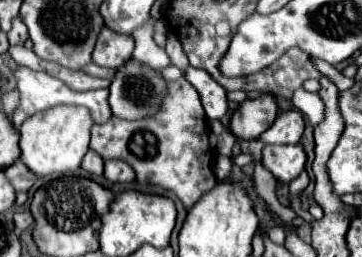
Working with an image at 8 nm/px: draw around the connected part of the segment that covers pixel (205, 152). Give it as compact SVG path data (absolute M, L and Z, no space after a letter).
M182 76L176 82L168 82L168 96L162 104L162 110L146 120L120 120L116 116L112 116L106 124L96 124L92 126L92 142L90 148L94 152L98 152L102 156L102 160L124 160L126 164L130 164L136 172L136 182L138 184L152 184L152 186L160 186L164 190L174 192L186 210L190 210L206 192L210 192L218 180L212 172L212 164L214 164L214 150L210 148L208 142L208 120L206 120L206 112L202 108L200 96L194 90L194 86L190 82L186 82L186 78Z

